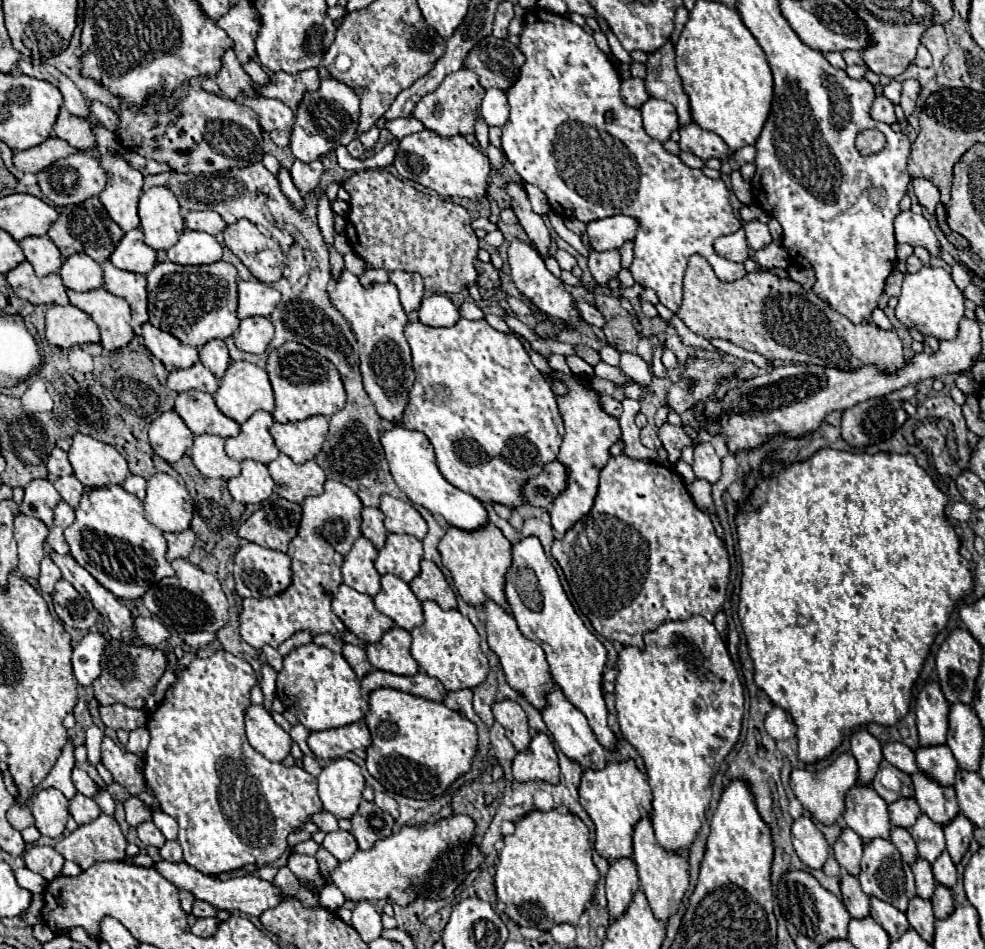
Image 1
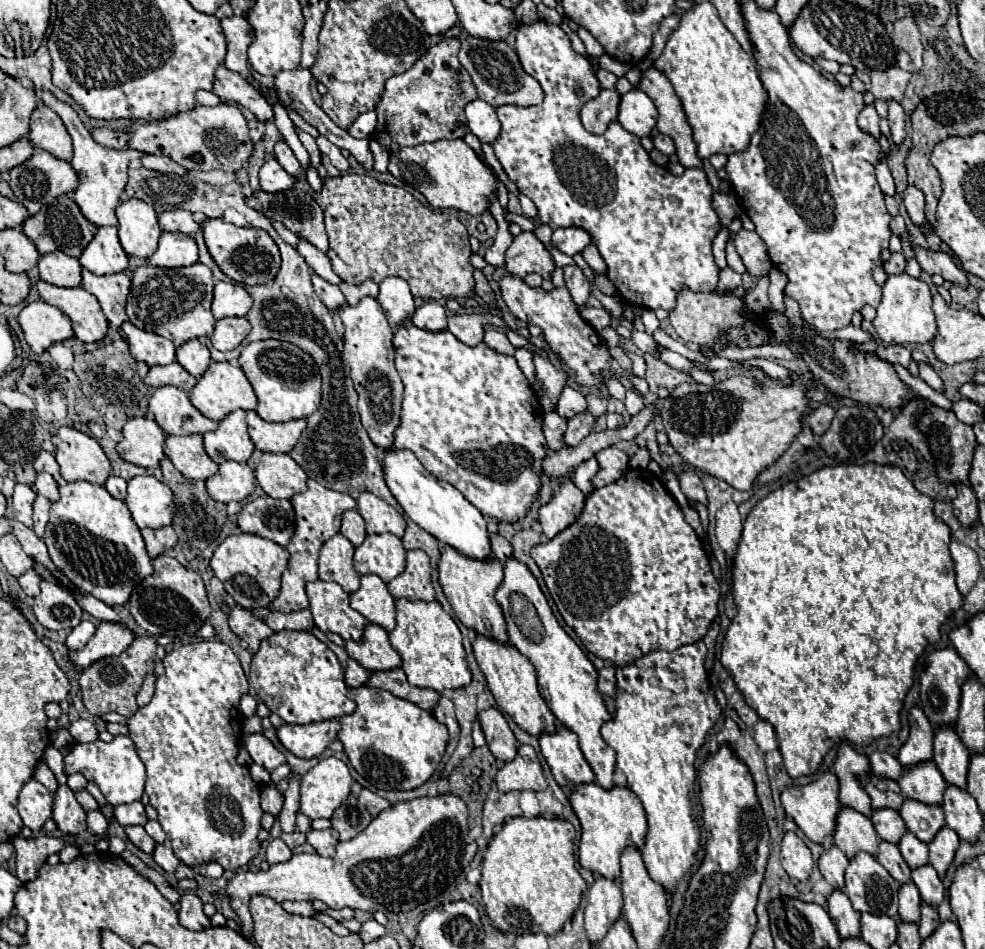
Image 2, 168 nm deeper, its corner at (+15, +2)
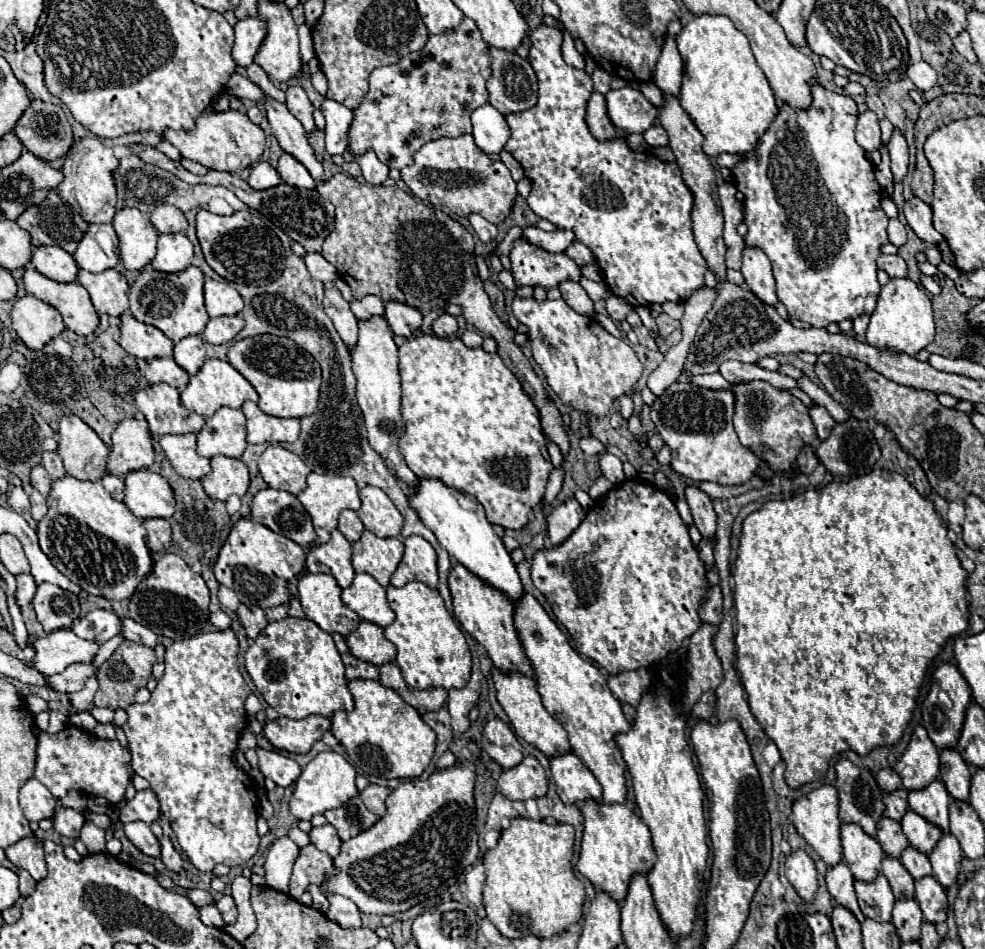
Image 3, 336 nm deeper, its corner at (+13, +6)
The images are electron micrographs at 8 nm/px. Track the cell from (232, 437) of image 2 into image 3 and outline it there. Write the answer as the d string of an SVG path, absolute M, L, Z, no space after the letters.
M221 408L217 410L213 416L207 418L203 430L197 434L197 452L205 458L213 458L213 456L229 456L229 458L241 458L241 454L247 448L247 440L245 440L245 414L243 410L235 410L235 408Z

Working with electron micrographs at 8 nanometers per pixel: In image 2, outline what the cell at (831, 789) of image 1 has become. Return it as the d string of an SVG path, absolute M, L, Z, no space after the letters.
M827 772L823 774L819 780L801 786L801 788L785 788L781 794L781 804L787 812L787 816L791 816L795 820L795 824L803 830L803 834L813 840L815 844L823 844L827 836L831 836L835 832L835 820L837 820L837 812L841 810L841 802L839 802L839 782L837 776Z

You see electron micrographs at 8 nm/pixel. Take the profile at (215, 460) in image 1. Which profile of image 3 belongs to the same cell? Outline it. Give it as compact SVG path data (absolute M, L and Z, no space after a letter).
M181 434L181 436L161 436L159 444L175 468L177 474L183 478L201 480L211 472L211 464L205 456L197 454L197 436L195 434Z

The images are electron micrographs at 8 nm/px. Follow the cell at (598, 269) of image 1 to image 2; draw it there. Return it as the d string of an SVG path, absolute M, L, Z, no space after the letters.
M565 266L563 276L565 276L565 286L573 298L573 304L577 306L577 310L581 310L589 298L589 282L583 276L583 270L579 266Z

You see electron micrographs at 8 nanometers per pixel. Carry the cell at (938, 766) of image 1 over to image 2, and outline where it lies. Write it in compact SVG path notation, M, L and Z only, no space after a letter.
M921 762L917 766L911 766L903 772L903 776L897 780L901 786L901 794L909 800L917 800L923 804L937 804L941 806L943 792L947 788L947 782L943 780L937 766L929 762Z

